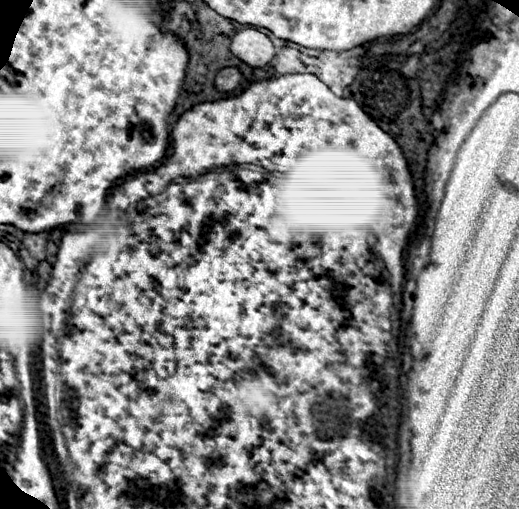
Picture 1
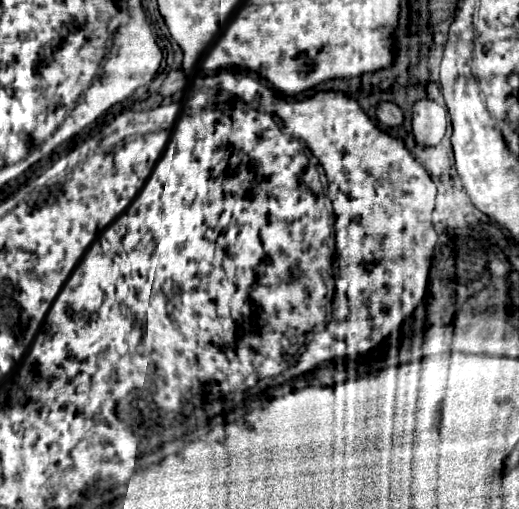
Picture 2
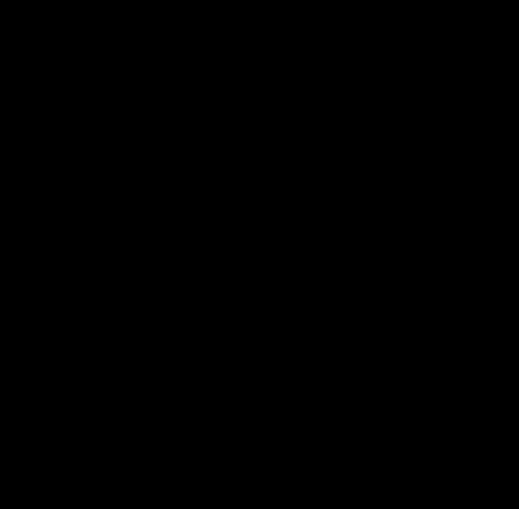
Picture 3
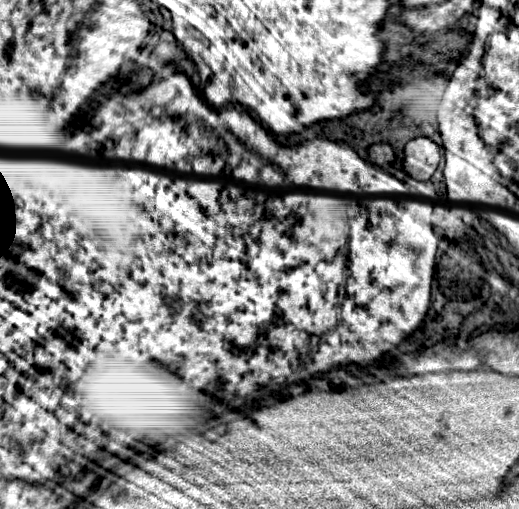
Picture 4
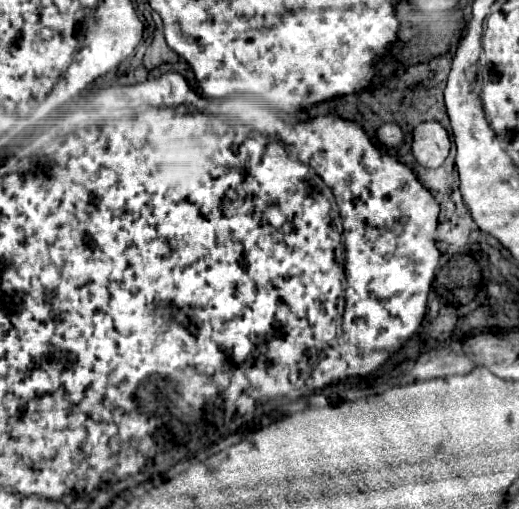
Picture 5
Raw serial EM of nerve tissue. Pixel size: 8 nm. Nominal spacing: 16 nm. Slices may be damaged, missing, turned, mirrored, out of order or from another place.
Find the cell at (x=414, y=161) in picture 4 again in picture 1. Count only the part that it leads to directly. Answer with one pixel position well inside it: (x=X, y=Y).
(x=256, y=48)

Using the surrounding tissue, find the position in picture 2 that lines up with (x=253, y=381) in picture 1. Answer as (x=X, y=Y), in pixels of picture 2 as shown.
(x=128, y=326)

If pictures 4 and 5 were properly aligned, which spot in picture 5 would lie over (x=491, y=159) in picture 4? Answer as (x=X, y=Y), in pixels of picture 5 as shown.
(x=503, y=149)

